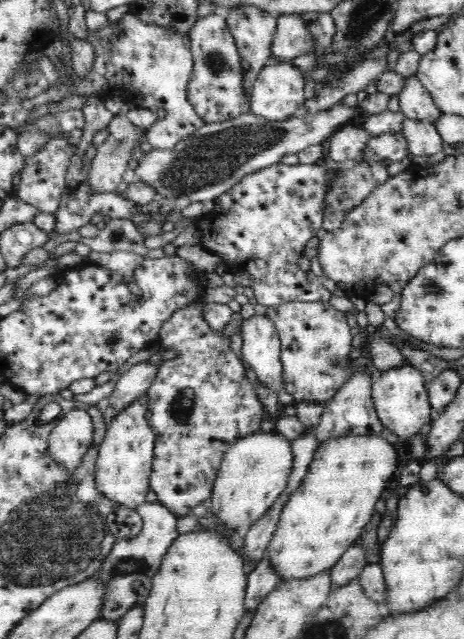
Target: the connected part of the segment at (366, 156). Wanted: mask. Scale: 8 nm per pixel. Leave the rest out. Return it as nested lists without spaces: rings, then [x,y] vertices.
[[[402,131],[400,132],[390,132],[383,133],[382,135],[373,135],[366,144],[366,147],[363,149],[363,161],[368,165],[372,163],[378,163],[381,161],[384,165],[392,165],[395,161],[402,161],[406,155],[408,155],[409,149],[408,144],[406,143],[406,138]]]

